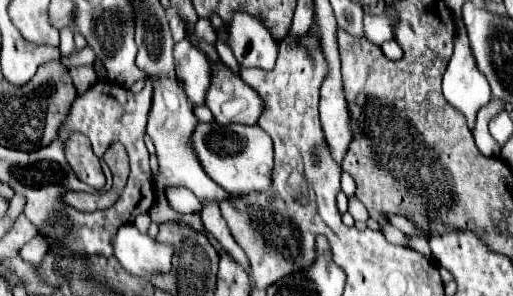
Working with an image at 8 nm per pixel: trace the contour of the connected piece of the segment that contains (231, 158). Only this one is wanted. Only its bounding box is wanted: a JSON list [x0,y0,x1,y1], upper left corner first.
[193,124,273,196]

